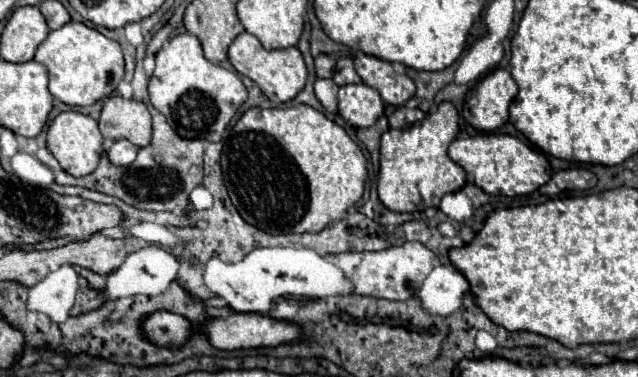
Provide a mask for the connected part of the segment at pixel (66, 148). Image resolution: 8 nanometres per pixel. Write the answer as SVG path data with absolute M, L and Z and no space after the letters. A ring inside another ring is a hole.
M61 112L47 130L47 148L57 158L61 168L71 176L91 174L103 156L103 136L97 122L81 112Z

